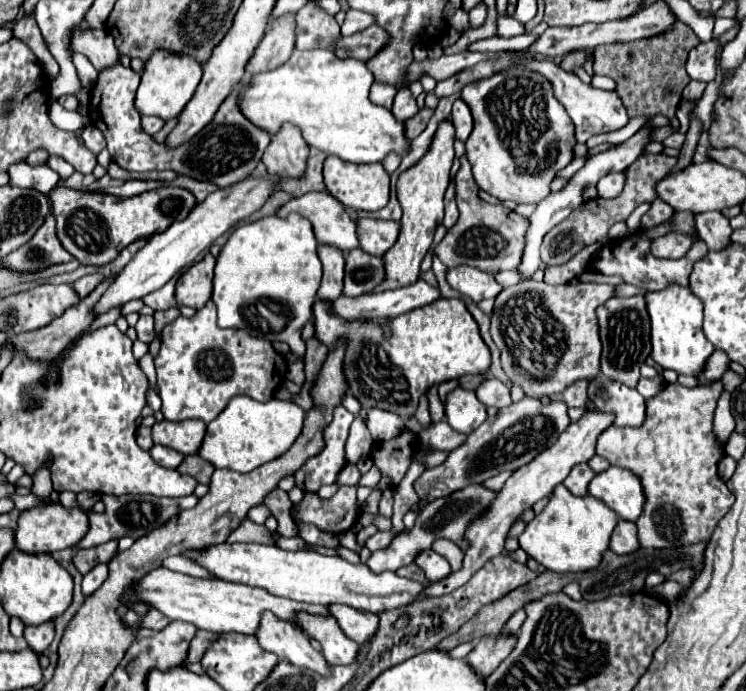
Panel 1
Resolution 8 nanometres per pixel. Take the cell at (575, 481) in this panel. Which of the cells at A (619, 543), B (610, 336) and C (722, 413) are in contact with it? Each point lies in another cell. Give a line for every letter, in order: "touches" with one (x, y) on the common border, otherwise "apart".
A: apart
B: apart
C: apart

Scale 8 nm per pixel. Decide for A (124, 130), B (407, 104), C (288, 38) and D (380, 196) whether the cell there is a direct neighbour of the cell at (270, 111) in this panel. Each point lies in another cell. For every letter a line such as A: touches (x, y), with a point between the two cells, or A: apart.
A: touches (247, 118)
B: touches (396, 117)
C: touches (273, 68)
D: touches (352, 161)

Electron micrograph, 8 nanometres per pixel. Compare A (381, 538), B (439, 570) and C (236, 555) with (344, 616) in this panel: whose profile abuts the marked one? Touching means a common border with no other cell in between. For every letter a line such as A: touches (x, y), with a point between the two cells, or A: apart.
A: apart
B: apart
C: touches (352, 607)

